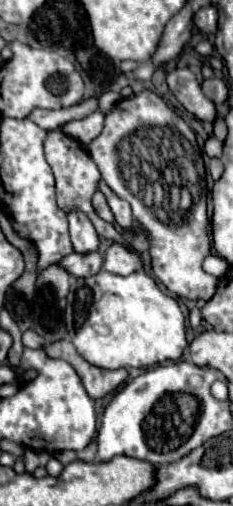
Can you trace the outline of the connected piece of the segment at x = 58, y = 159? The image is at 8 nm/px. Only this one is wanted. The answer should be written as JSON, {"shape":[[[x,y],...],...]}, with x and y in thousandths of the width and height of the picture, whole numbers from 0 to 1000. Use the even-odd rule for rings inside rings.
{"shape":[[[232,255],[232,259],[206,259],[197,275],[189,275],[189,302],[197,302],[197,314],[232,338],[232,350],[240,350],[240,393],[249,393],[249,409],[275,417],[275,421],[309,421],[309,417],[352,417],[378,425],[378,433],[403,441],[421,464],[489,476],[489,480],[524,480],[541,484],[558,496],[575,496],[575,488],[541,476],[541,468],[489,449],[489,441],[455,441],[438,437],[403,413],[395,413],[395,385],[403,377],[421,374],[421,358],[429,358],[429,342],[421,342],[421,330],[403,326],[395,310],[378,306],[378,298],[361,294],[361,287],[309,271],[292,271],[266,255]]]}

